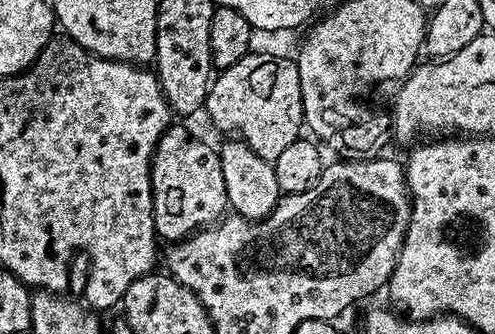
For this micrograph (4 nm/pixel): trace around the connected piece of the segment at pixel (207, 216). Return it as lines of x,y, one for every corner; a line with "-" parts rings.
181,122
170,123
163,135
159,138
159,142
153,151
153,164
149,168
149,177
151,178
151,190
153,191
153,228
156,230
158,237
162,241
169,240
168,242
176,242
184,240
185,237
193,235
195,232
200,232
201,229
210,227
217,223
226,215
229,208
229,199
227,198
227,186
223,186
223,166
221,165
221,157
216,147
212,148
205,140
200,140
197,136
192,136
183,125
177,124

